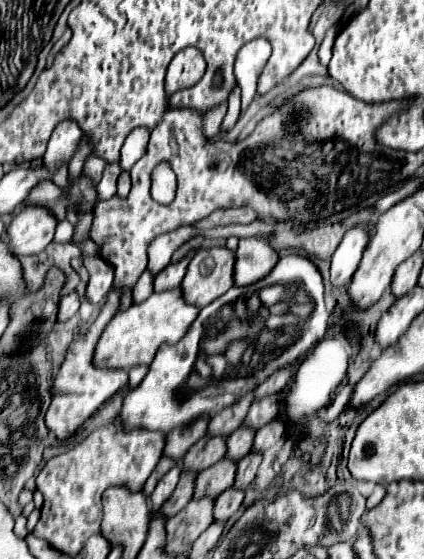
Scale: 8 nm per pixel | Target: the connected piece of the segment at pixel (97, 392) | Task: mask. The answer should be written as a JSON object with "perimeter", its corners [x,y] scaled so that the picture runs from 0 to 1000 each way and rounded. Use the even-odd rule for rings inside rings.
{"perimeter":[[[267,513],[252,528],[252,538],[243,546],[233,567],[224,571],[224,578],[205,589],[200,599],[182,599],[177,610],[167,614],[167,621],[158,624],[158,635],[153,635],[153,642],[139,657],[139,667],[125,682],[125,692],[120,692],[125,714],[120,714],[120,725],[111,732],[111,742],[106,742],[106,760],[144,789],[167,782],[215,746],[215,739],[238,721],[248,721],[262,707],[271,707],[300,685],[300,667],[290,660],[229,660],[219,653],[219,631],[224,631],[224,617],[233,610],[233,599],[243,596],[252,578],[276,560],[281,542],[285,542],[285,513]]]}

